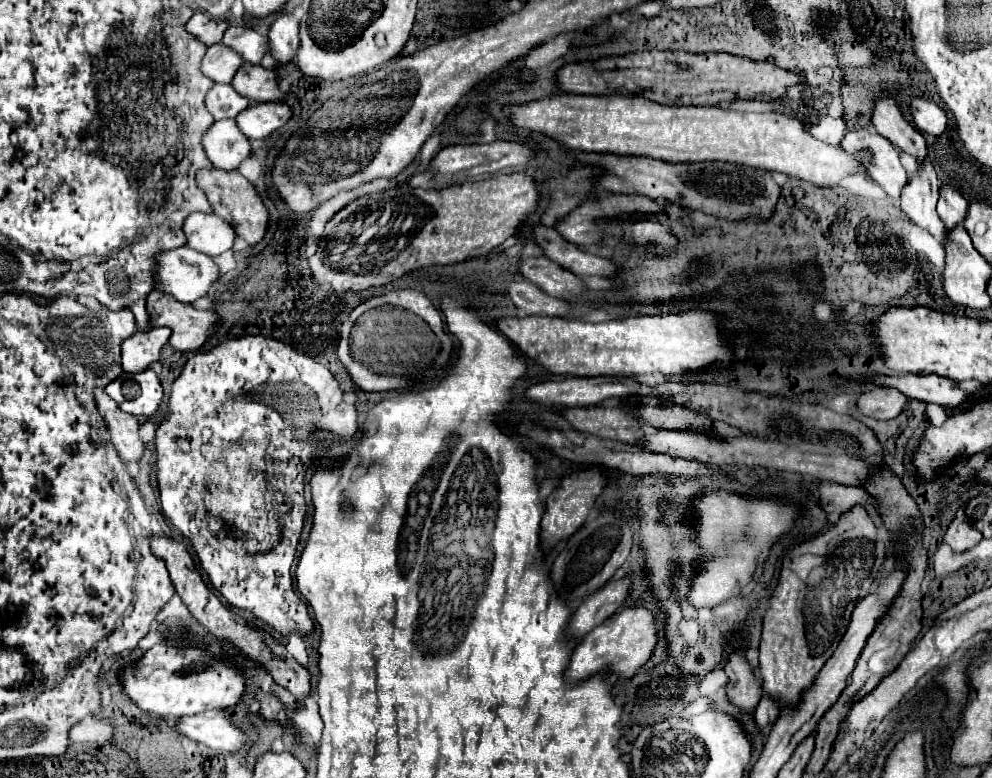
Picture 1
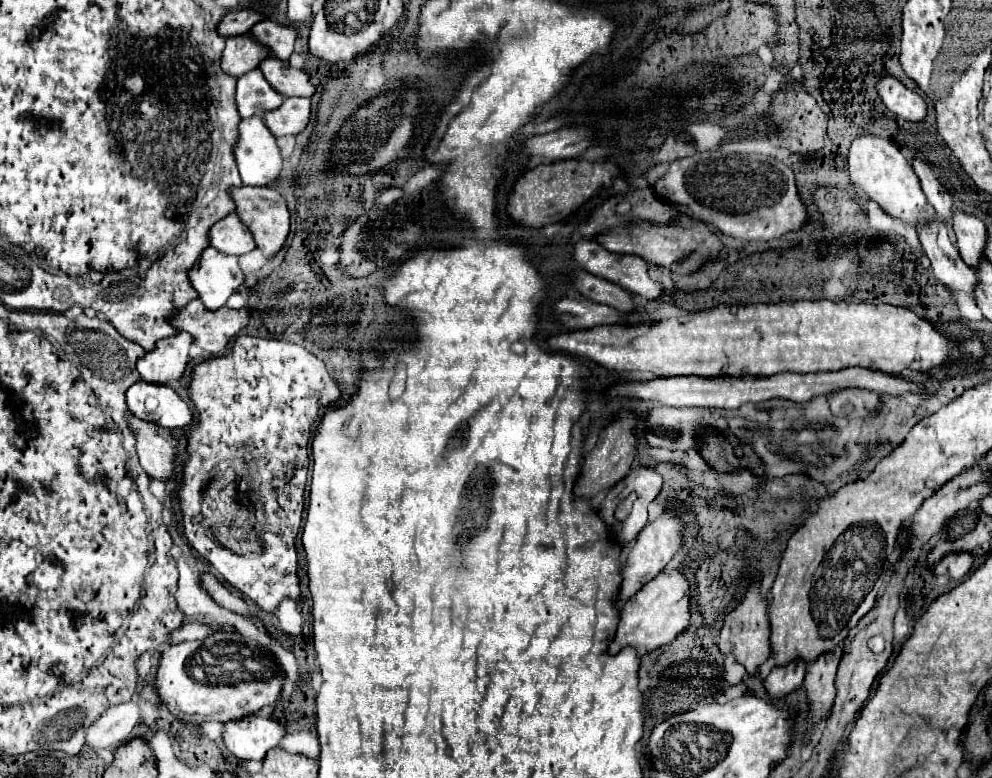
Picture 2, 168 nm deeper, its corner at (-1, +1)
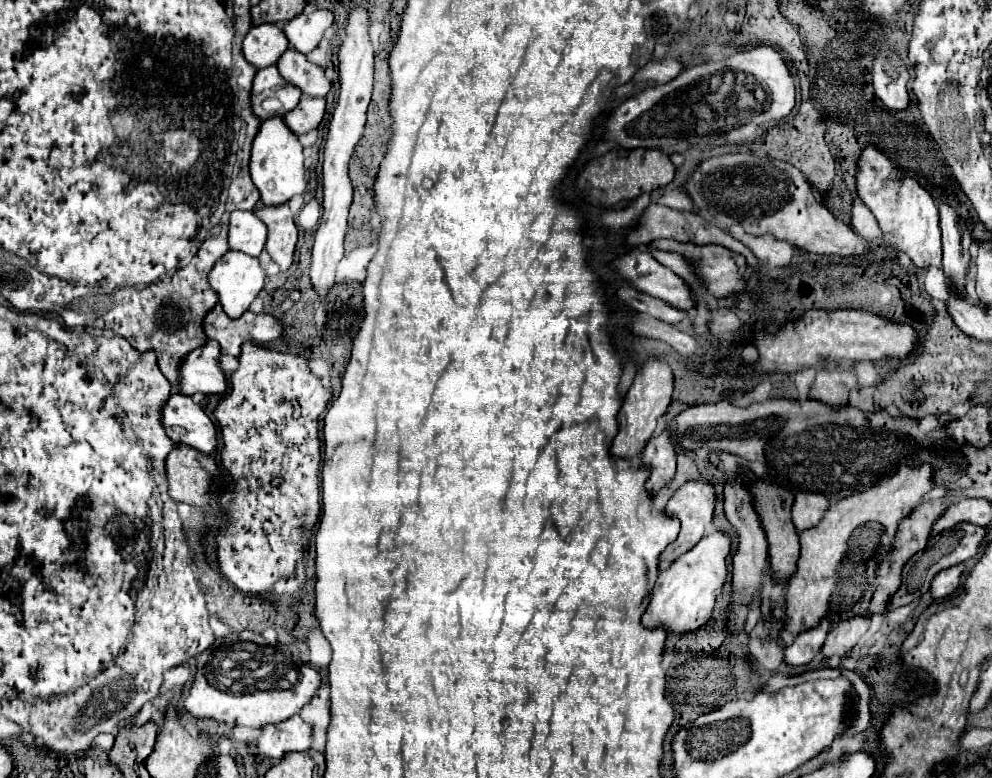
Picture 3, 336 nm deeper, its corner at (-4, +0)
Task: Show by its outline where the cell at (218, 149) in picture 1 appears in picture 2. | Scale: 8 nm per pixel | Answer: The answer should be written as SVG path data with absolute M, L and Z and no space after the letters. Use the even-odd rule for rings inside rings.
M260 114L240 120L234 160L238 164L242 184L246 186L268 186L268 182L278 180L282 156L276 146L276 138L264 126Z

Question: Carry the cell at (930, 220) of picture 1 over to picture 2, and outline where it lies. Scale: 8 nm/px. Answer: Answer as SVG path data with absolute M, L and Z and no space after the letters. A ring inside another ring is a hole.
M934 216L932 222L924 222L924 226L918 226L916 230L922 248L930 258L936 280L948 288L972 294L976 286L976 272L960 258L956 246L948 236L948 224L940 222L940 218Z

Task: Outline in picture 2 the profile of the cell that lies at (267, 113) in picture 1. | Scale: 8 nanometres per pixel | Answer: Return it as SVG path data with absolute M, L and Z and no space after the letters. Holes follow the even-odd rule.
M286 98L280 108L264 112L262 118L274 136L300 134L310 120L310 98Z

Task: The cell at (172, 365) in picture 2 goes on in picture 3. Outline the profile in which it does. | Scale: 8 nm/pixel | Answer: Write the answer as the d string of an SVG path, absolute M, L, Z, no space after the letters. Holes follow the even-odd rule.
M211 339L207 345L191 351L181 365L179 391L185 395L193 395L197 391L207 395L223 395L227 391L227 377L219 365L219 357L221 347Z

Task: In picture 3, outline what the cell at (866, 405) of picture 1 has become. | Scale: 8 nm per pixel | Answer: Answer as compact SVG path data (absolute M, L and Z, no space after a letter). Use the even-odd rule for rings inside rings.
M821 369L809 389L809 397L819 399L827 405L843 405L847 403L851 389L857 389L857 379L851 371Z

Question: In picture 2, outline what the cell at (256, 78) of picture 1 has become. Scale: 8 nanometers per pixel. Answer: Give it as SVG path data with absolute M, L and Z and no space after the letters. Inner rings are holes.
M268 56L268 58L264 58L264 62L260 62L258 68L262 70L268 84L286 98L290 98L290 96L298 96L298 98L306 96L308 98L314 94L314 86L310 82L308 74L292 68L288 62Z

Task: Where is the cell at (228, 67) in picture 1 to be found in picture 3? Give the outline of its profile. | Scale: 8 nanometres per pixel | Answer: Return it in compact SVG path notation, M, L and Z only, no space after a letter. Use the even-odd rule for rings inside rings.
M263 23L251 27L251 31L243 41L245 59L257 69L277 63L287 49L289 49L287 37L283 35L283 29L275 23Z

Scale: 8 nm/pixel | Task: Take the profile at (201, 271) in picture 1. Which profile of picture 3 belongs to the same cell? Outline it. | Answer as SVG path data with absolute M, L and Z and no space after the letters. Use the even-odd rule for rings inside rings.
M239 251L223 255L209 273L209 285L217 291L225 313L233 319L243 315L265 287L261 261Z

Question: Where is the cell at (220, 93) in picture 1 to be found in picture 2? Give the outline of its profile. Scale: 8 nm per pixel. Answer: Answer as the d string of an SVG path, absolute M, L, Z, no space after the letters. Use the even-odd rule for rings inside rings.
M252 70L238 78L236 86L236 108L240 118L250 118L258 112L278 108L284 102L284 96L278 94L260 74L260 70Z

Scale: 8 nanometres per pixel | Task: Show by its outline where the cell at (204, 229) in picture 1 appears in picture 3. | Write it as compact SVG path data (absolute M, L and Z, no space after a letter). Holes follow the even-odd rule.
M233 211L229 223L229 245L235 251L259 257L267 241L267 227L253 211Z

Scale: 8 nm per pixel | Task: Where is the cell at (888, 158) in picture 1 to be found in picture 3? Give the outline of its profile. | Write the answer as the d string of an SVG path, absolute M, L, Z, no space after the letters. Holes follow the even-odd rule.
M867 147L859 161L857 189L863 203L871 209L883 229L883 243L903 251L913 259L917 267L941 267L941 231L939 231L939 209L933 197L911 177L901 179L895 165L879 153L875 147Z

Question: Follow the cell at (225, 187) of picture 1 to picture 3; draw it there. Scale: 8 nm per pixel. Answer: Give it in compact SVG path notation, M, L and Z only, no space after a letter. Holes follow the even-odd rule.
M289 205L265 207L257 209L255 213L269 229L269 239L265 245L267 253L281 267L281 271L287 271L293 263L293 253L297 245L297 229Z

